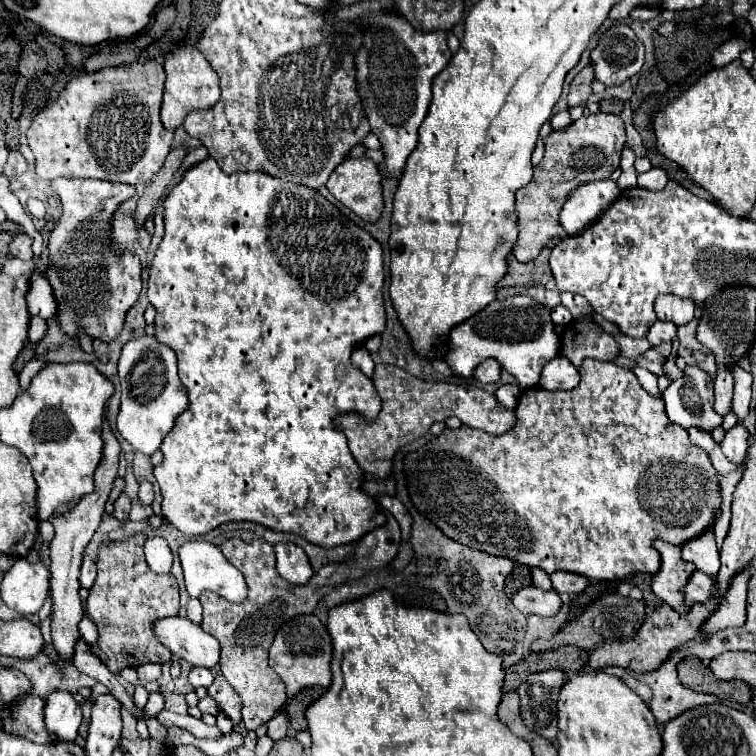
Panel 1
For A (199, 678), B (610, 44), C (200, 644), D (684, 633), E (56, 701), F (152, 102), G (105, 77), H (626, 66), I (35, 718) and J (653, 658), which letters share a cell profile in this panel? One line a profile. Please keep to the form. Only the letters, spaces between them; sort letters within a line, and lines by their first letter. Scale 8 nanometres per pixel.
A
B H
C
D J
E
F G
I

